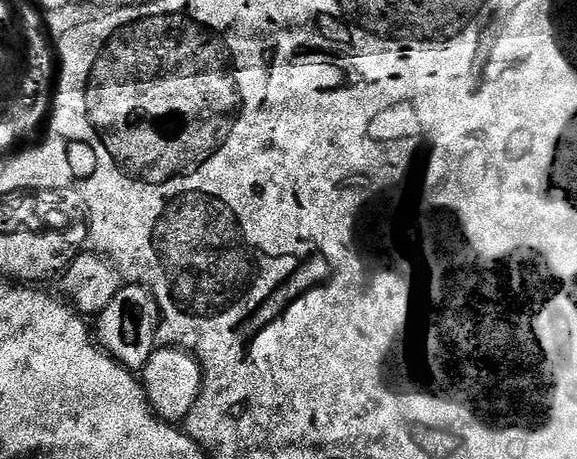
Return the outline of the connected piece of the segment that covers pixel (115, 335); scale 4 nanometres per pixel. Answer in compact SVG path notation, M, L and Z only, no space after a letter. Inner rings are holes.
M135 283L125 284L117 288L114 299L103 306L100 312L100 333L98 329L98 344L126 369L143 370L158 345L160 331L160 308L156 296L145 285Z

